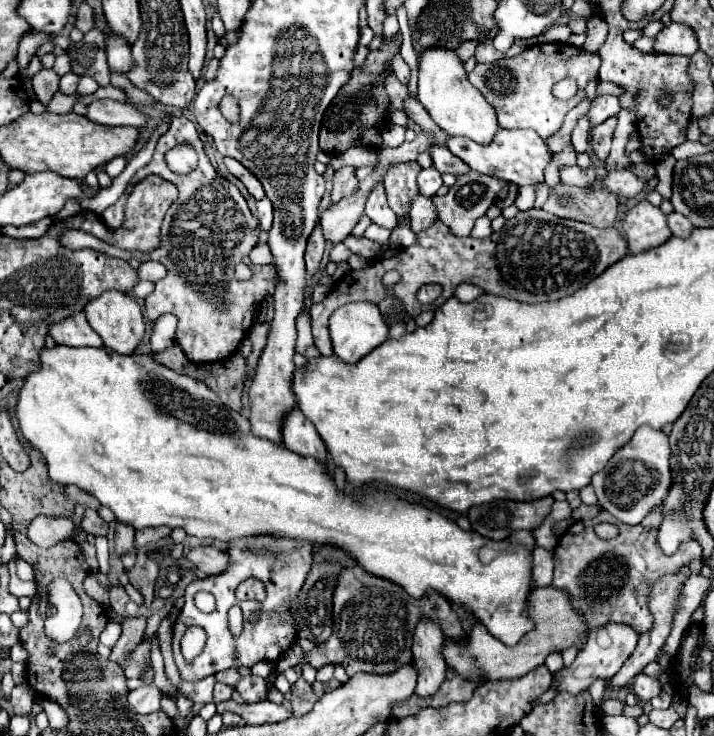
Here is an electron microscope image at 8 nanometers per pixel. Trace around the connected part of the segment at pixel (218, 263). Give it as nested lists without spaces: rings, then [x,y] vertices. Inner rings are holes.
[[[178,116],[172,120],[168,132],[158,140],[152,160],[132,176],[122,198],[114,206],[104,210],[102,218],[108,228],[116,230],[118,226],[122,226],[124,204],[132,192],[132,186],[142,182],[150,174],[172,182],[180,192],[178,200],[170,206],[166,220],[162,222],[160,246],[156,250],[152,252],[122,250],[118,246],[98,242],[98,238],[80,230],[68,230],[66,234],[62,234],[62,244],[70,250],[92,248],[122,260],[130,260],[132,256],[138,256],[142,262],[158,260],[160,264],[164,264],[168,270],[166,278],[156,282],[156,292],[152,292],[146,298],[148,320],[156,322],[158,316],[162,314],[174,314],[178,318],[176,344],[182,348],[188,360],[196,364],[226,360],[228,356],[232,356],[232,352],[238,350],[240,342],[246,338],[246,326],[250,330],[260,302],[266,296],[272,296],[274,292],[274,266],[254,266],[248,256],[250,250],[258,244],[258,236],[260,236],[258,220],[248,210],[248,204],[240,194],[240,190],[212,168],[210,160],[204,154],[196,126],[188,118]],[[178,144],[188,144],[198,152],[196,170],[188,174],[176,174],[166,166],[164,154]],[[236,264],[250,266],[252,280],[240,282],[234,276]]]

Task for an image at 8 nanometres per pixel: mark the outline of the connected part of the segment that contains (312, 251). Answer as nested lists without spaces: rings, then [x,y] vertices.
[[[312,230],[310,234],[310,242],[306,246],[306,270],[310,274],[316,274],[320,270],[320,260],[322,260],[322,254],[324,254],[324,238],[322,238],[322,230]]]

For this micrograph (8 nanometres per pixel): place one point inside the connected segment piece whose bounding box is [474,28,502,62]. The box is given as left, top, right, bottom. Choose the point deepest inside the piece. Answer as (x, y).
(485, 52)

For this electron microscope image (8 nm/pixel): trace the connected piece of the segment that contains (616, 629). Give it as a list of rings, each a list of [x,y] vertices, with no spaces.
[[[606,624],[602,628],[594,628],[588,636],[586,646],[578,652],[576,660],[570,666],[564,666],[562,670],[558,670],[554,674],[552,686],[556,688],[558,694],[568,692],[568,694],[576,696],[576,694],[588,690],[596,678],[610,680],[624,666],[624,662],[630,658],[630,654],[636,648],[636,642],[638,642],[638,634],[626,624]]]

